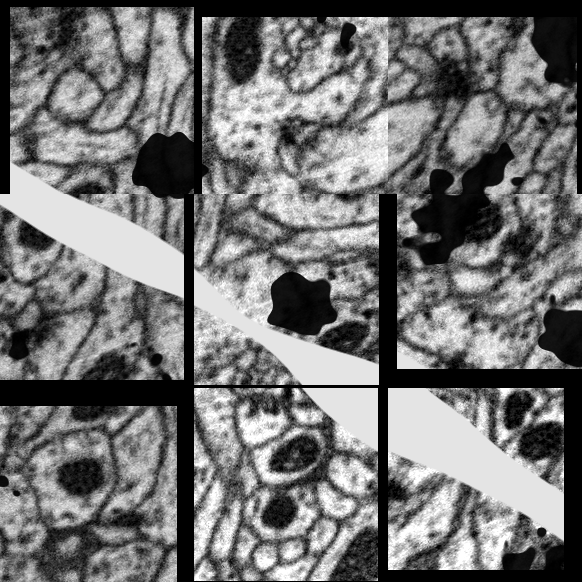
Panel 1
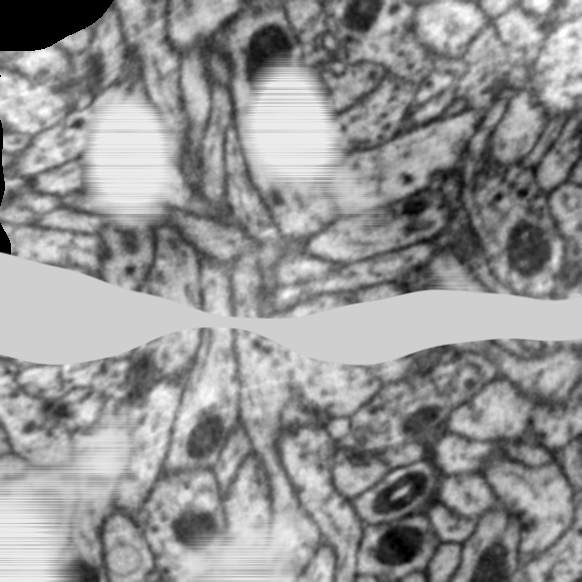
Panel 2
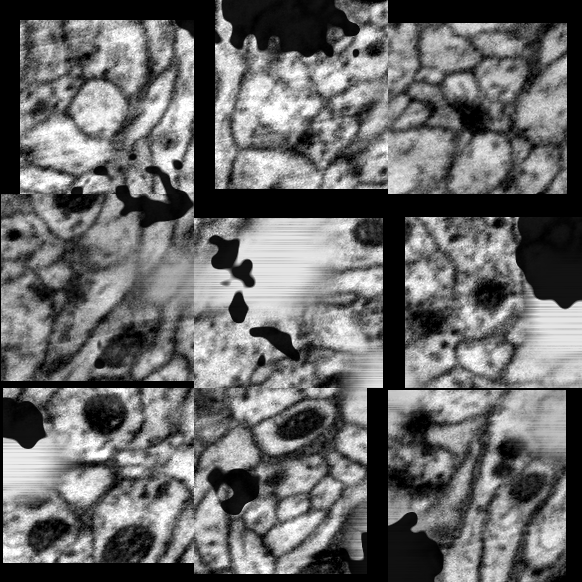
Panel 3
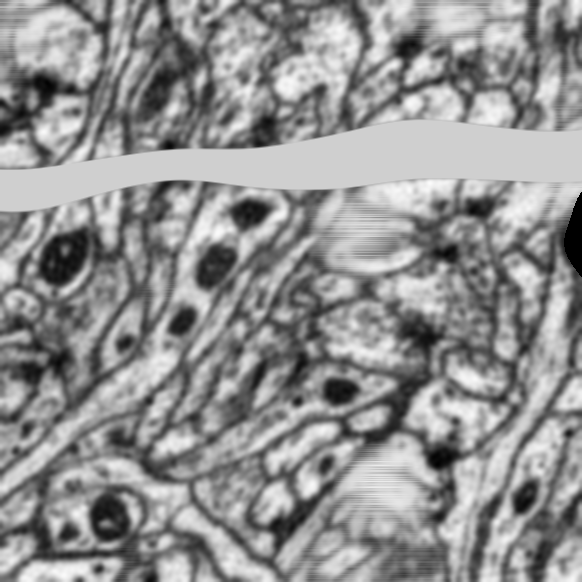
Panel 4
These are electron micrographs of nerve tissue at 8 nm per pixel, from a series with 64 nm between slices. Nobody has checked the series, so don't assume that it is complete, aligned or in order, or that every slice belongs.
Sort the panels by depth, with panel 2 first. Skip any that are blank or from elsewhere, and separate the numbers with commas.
2, 1, 3, 4

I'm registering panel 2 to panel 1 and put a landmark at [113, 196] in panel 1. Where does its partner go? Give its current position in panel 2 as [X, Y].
[176, 256]

